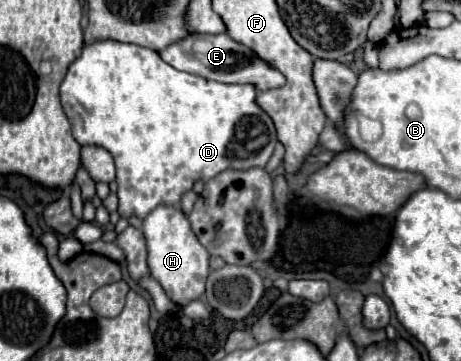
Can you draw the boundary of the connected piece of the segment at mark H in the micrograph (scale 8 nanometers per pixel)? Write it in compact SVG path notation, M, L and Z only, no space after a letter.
M159 205L143 219L143 235L147 239L147 265L149 273L165 289L167 297L185 307L195 299L201 299L205 293L205 281L209 275L209 253L197 241L189 219L177 207Z

